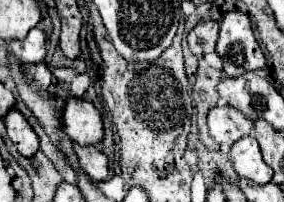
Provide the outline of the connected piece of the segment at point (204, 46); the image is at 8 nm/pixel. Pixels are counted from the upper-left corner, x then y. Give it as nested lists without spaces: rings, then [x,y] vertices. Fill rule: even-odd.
[[[215,20],[199,22],[187,36],[191,52],[195,56],[203,56],[207,52],[213,52],[215,50],[215,42],[217,42],[217,32],[219,32],[219,24]]]

